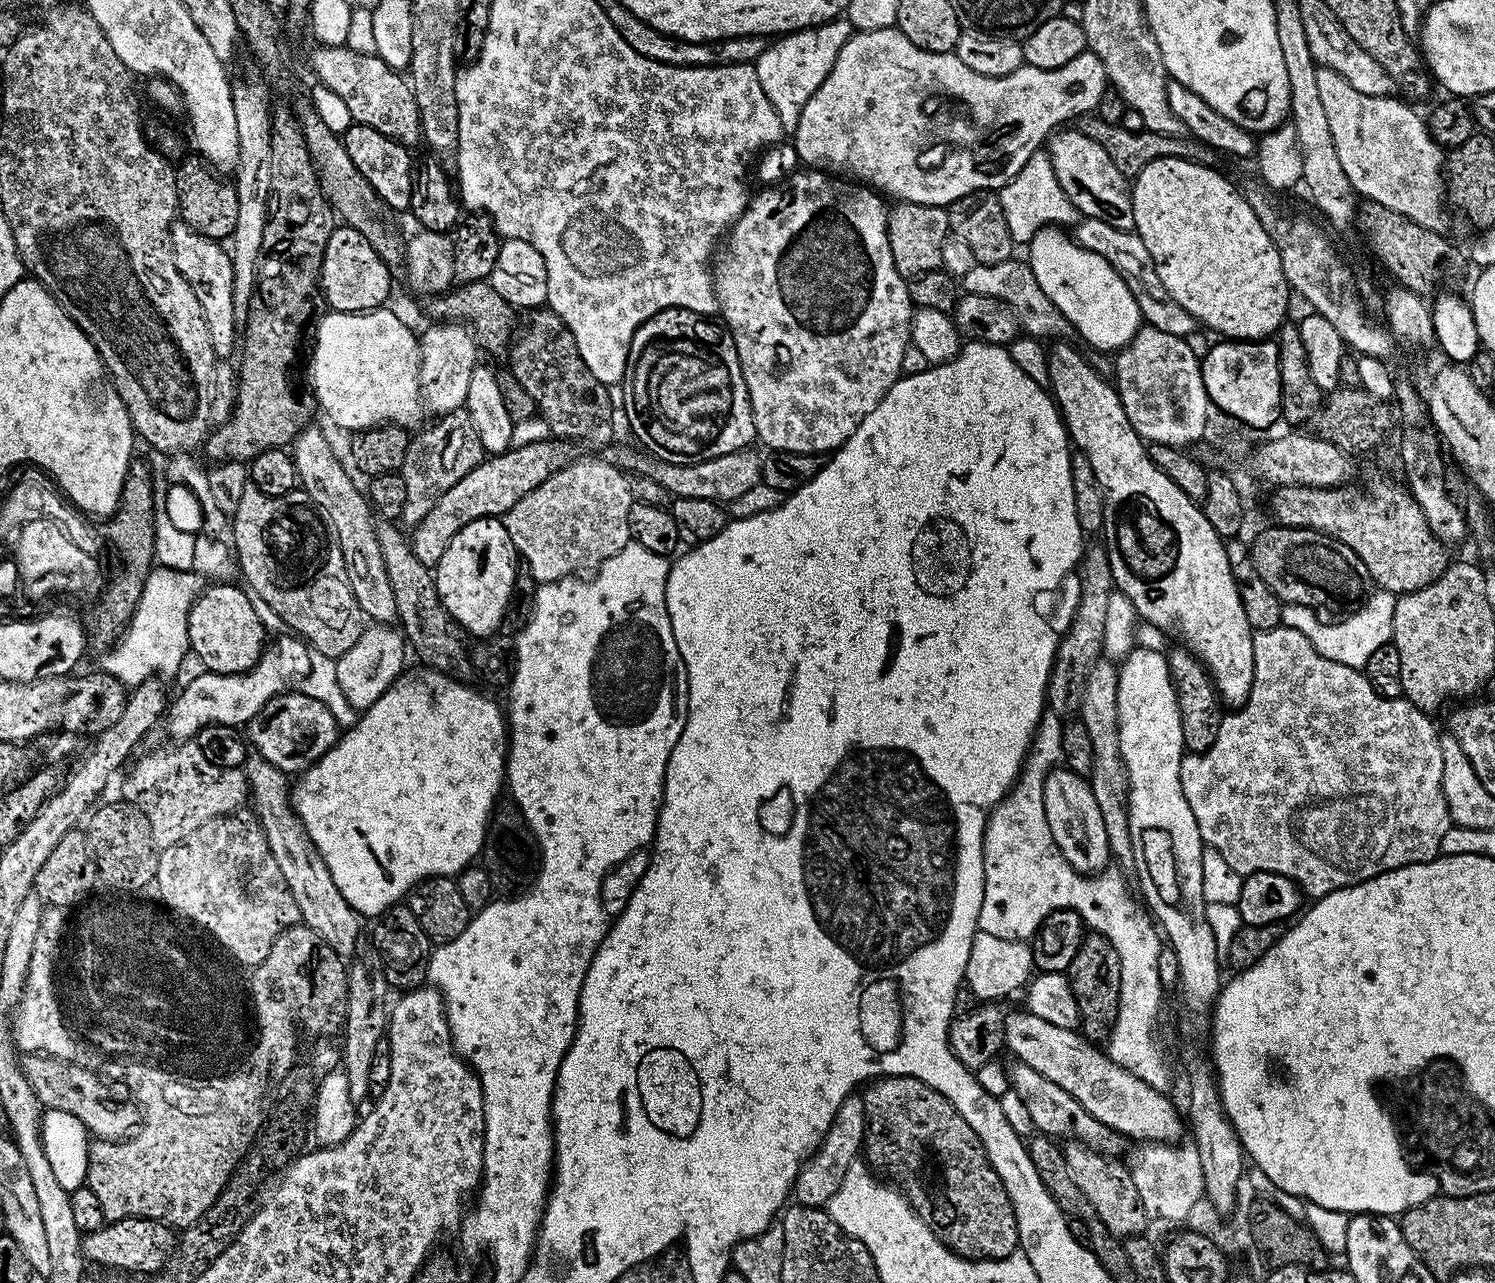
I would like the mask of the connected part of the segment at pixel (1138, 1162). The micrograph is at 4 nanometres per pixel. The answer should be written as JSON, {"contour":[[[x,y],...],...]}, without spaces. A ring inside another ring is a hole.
{"contour":[[[1144,1142],[1132,1152],[1130,1159],[1130,1171],[1134,1178],[1134,1186],[1138,1186],[1138,1198],[1142,1202],[1144,1212],[1153,1221],[1156,1220],[1184,1220],[1196,1208],[1199,1200],[1205,1199],[1204,1179],[1202,1178],[1202,1162],[1195,1147],[1176,1148],[1172,1142]]]}

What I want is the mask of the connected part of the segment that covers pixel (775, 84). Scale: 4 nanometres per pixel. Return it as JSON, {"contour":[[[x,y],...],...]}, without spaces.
{"contour":[[[847,18],[828,20],[816,28],[803,28],[801,32],[789,32],[773,39],[757,58],[754,67],[758,82],[762,82],[766,98],[770,98],[774,110],[778,110],[785,133],[795,133],[802,106],[806,106],[810,94],[814,94],[814,90],[826,82],[826,74],[830,74],[838,58],[838,50],[846,46],[853,31],[852,23]]]}

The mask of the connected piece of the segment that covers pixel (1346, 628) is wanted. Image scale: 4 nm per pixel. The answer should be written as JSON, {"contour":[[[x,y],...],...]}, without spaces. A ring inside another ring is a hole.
{"contour":[[[1376,590],[1356,612],[1337,619],[1340,620],[1337,624],[1323,624],[1322,621],[1316,620],[1317,613],[1313,609],[1301,604],[1284,604],[1280,623],[1285,628],[1293,628],[1306,634],[1318,654],[1334,662],[1342,662],[1342,666],[1363,670],[1370,654],[1374,654],[1378,646],[1389,643],[1392,639],[1395,605],[1396,596],[1393,593]]]}

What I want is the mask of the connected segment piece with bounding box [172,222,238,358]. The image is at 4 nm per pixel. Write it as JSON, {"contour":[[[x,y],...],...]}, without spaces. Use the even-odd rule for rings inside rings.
{"contour":[[[176,222],[172,225],[172,253],[182,278],[186,278],[202,306],[206,326],[210,326],[210,342],[214,346],[214,354],[217,358],[228,358],[228,355],[238,348],[238,323],[234,314],[232,285],[234,266],[229,249],[221,241],[206,238],[190,226]]]}

